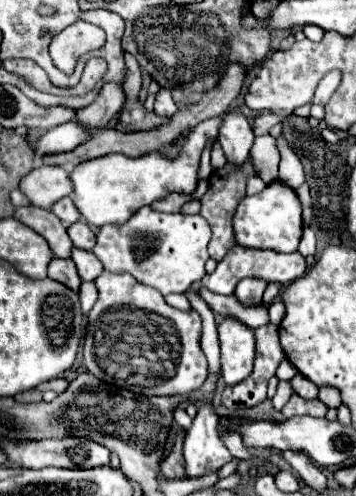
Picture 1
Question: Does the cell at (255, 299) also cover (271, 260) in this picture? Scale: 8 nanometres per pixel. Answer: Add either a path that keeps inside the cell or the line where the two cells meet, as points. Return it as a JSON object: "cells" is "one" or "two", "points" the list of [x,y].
{"cells":"two","points":[[234,295],[235,288],[238,285],[238,283],[242,281],[242,279],[263,279],[263,282],[266,282],[267,284]]}

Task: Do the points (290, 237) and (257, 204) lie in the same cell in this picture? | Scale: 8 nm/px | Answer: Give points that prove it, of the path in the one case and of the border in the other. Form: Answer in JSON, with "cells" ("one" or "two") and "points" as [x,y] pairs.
{"cells":"one","points":[[274,221],[254,210]]}

